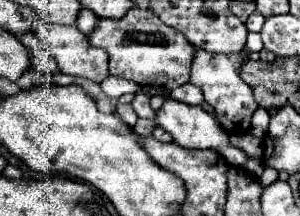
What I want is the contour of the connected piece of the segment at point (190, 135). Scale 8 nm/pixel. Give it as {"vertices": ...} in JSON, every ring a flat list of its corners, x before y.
{"vertices":[[165,100,165,104,155,112,155,120,157,124,169,132,173,136,173,140,183,146,183,148,211,148,211,150,217,150,221,152,221,156,233,164,233,166,243,166,251,156,247,156,241,148,233,148,229,146,229,134,213,120,213,116,209,116,201,106,189,106,189,104,183,104,183,102,177,102,177,100]]}

